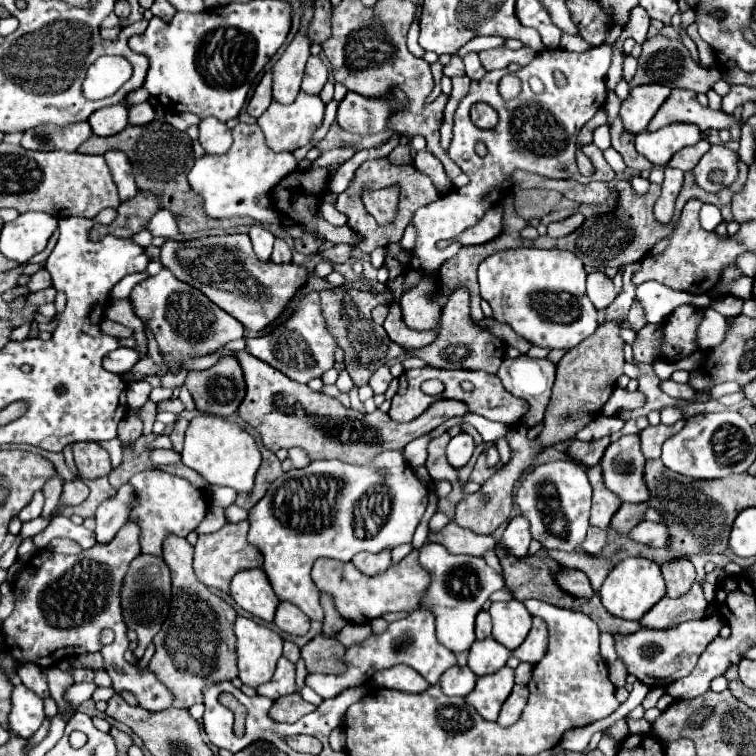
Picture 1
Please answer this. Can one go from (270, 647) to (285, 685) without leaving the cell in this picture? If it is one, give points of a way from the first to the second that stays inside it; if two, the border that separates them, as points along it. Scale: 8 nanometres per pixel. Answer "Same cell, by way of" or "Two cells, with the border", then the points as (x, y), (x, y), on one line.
Two cells, with the border (256, 688), (259, 687), (259, 685), (263, 685), (263, 683), (268, 683), (273, 678), (278, 660), (282, 656)

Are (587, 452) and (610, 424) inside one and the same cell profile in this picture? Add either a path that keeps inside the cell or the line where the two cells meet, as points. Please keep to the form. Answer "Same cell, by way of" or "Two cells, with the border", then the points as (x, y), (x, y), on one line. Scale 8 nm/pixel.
Two cells, with the border (576, 440), (589, 442), (596, 441), (597, 439), (602, 439), (606, 436), (610, 436)

